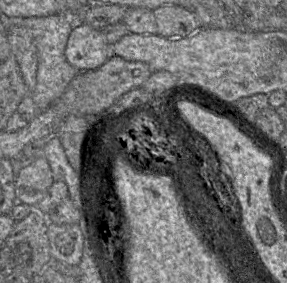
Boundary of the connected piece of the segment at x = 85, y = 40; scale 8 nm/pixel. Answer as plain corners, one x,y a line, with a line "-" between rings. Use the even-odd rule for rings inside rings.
76,22
68,37
65,57
79,72
91,71
102,66
111,55
101,30
83,22

